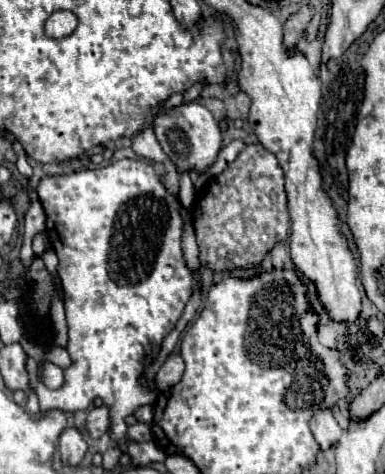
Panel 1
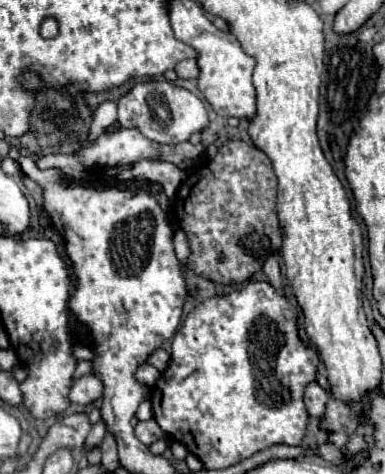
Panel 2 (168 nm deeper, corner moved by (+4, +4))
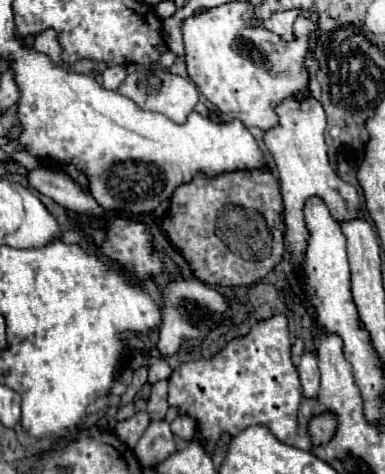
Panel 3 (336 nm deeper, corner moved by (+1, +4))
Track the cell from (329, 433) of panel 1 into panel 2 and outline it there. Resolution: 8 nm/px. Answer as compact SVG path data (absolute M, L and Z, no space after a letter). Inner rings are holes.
M313 381L305 387L305 407L307 407L309 415L321 419L325 413L327 399L329 399L329 393L317 381Z

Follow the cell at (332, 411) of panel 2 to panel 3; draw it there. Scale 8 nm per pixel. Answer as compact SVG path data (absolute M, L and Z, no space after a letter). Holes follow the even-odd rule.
M326 411L318 417L312 417L312 421L308 425L308 431L310 431L314 445L326 445L334 437L336 429L338 429L338 421L332 411Z

